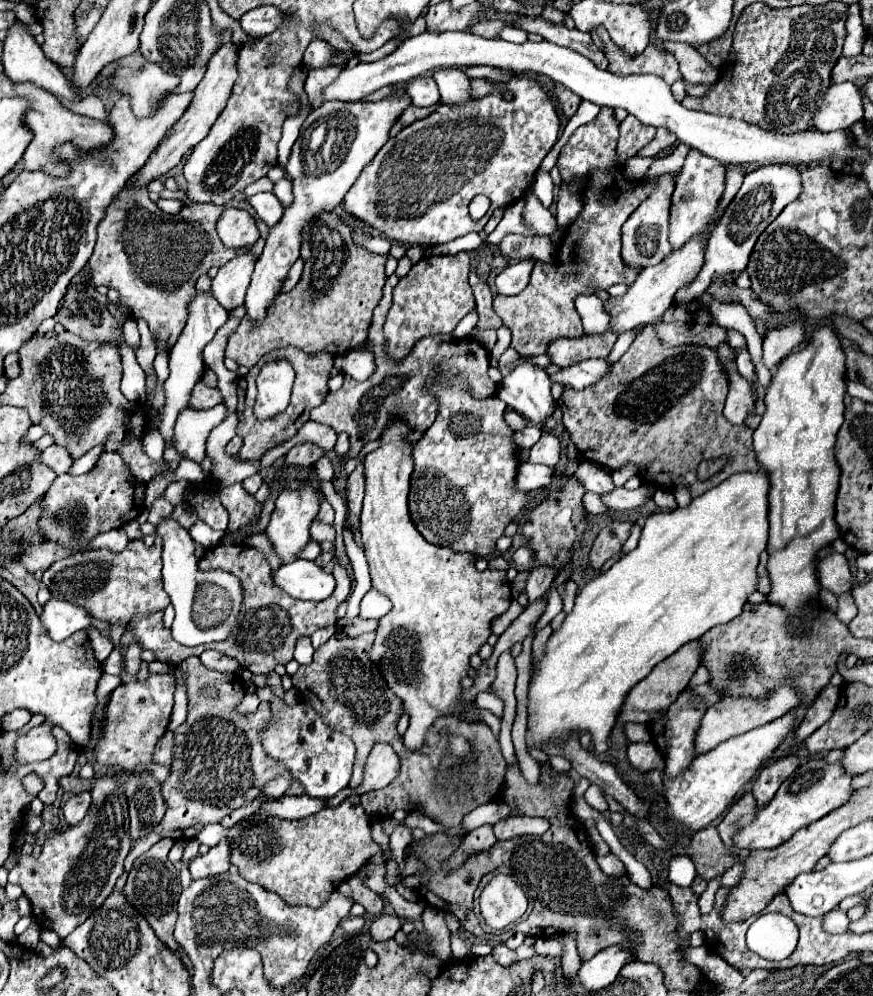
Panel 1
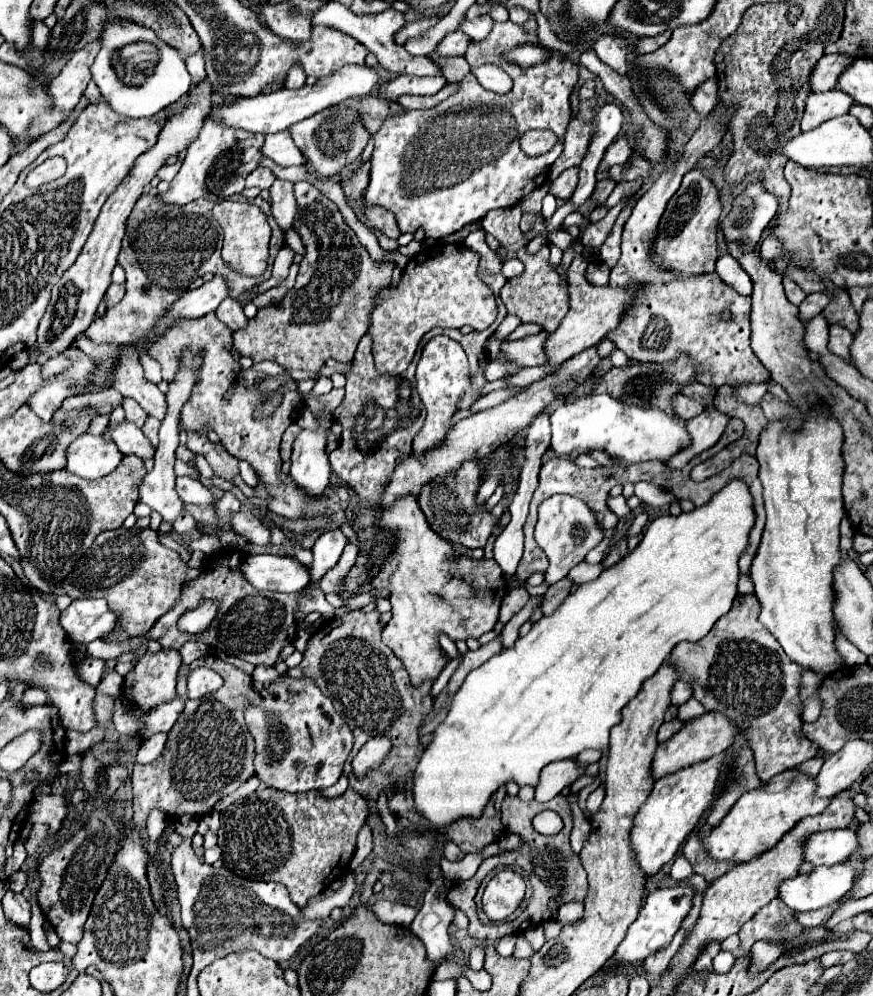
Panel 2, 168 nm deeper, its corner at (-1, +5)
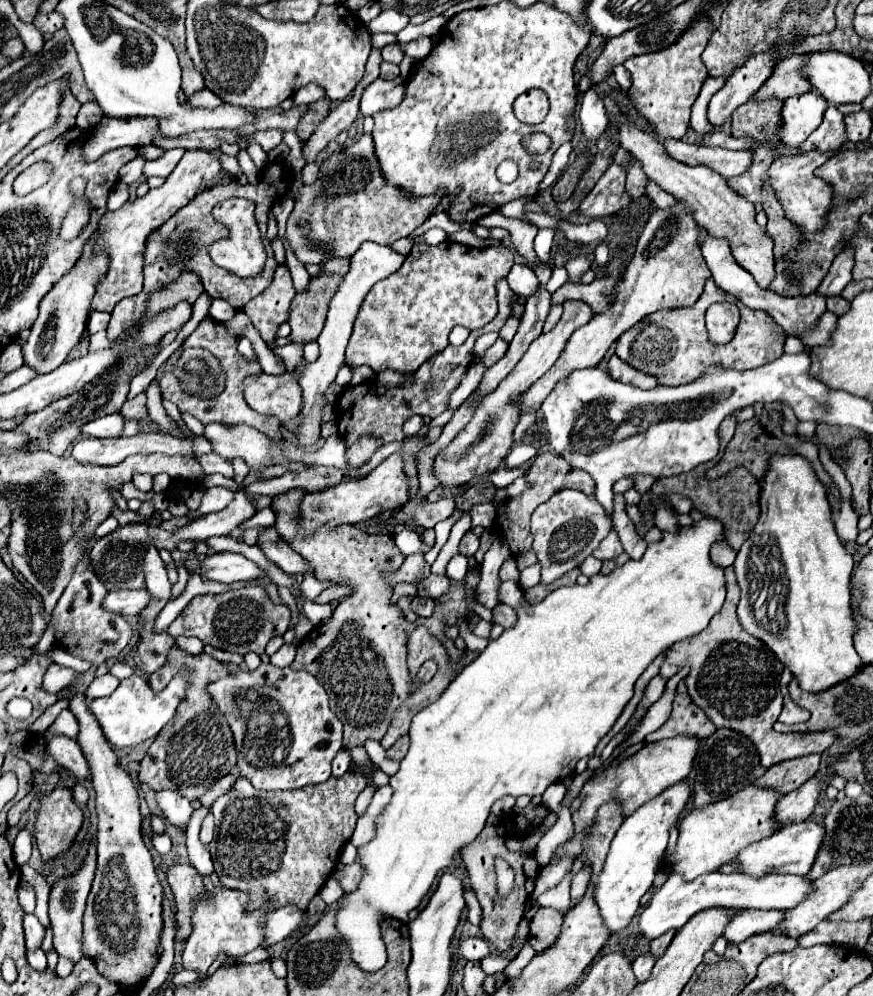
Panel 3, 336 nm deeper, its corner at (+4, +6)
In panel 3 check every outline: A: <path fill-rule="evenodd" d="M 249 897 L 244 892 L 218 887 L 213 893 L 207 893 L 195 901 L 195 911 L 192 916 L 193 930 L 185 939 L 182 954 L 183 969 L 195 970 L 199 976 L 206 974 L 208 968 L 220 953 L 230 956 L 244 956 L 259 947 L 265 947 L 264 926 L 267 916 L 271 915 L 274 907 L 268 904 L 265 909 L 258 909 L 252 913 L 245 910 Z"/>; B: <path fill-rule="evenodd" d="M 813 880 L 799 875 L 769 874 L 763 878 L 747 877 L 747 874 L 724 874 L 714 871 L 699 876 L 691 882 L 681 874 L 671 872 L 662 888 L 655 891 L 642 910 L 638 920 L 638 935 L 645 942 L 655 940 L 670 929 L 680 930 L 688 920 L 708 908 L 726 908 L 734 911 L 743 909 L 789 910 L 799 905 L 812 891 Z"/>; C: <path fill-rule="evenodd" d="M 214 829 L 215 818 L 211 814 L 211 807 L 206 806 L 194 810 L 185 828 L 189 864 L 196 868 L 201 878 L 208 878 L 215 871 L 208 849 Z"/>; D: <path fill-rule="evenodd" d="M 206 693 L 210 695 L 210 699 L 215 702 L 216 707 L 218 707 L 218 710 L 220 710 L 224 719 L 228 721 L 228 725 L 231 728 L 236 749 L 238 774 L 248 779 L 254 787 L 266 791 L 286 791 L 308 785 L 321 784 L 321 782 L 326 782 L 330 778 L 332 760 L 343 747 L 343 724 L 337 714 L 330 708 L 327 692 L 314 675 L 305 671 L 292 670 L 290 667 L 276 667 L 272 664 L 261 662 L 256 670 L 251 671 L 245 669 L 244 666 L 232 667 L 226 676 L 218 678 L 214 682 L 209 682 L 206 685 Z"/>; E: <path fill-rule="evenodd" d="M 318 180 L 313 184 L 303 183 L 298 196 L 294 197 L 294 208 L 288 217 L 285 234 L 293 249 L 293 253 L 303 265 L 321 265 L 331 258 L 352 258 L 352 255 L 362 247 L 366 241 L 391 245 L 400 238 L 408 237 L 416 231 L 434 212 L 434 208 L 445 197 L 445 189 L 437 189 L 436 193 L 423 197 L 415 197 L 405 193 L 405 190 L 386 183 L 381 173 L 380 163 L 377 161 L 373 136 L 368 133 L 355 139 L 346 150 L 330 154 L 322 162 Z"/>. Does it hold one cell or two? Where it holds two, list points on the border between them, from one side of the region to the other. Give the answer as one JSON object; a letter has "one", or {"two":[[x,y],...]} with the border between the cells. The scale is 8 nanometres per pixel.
{"A":"one","B":"one","C":{"two":[[210,813],[201,821],[198,833],[198,838],[207,846]]},"D":"one","E":"one"}

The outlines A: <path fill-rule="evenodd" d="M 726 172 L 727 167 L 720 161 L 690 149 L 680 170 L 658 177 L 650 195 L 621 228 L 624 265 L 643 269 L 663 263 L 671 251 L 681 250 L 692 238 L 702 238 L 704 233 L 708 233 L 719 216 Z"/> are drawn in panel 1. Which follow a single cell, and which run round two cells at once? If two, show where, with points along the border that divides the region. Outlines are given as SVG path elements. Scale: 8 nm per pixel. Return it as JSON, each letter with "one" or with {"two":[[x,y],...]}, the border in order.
{"A":{"two":[[681,169],[675,181],[668,211],[667,242],[671,250]]}}

